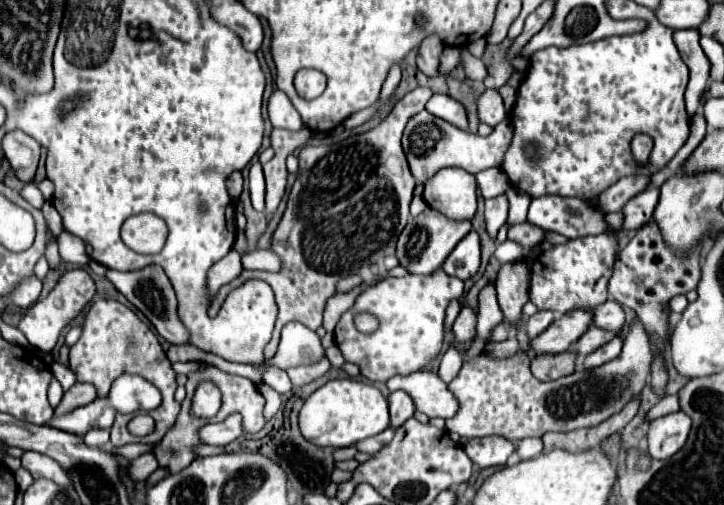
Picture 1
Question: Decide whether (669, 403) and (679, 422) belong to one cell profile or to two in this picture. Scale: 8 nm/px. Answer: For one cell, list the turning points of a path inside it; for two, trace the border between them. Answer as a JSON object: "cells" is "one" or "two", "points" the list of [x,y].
{"cells":"two","points":[[647,425],[651,420],[654,420],[655,418],[666,416],[668,413],[678,412],[680,409]]}

